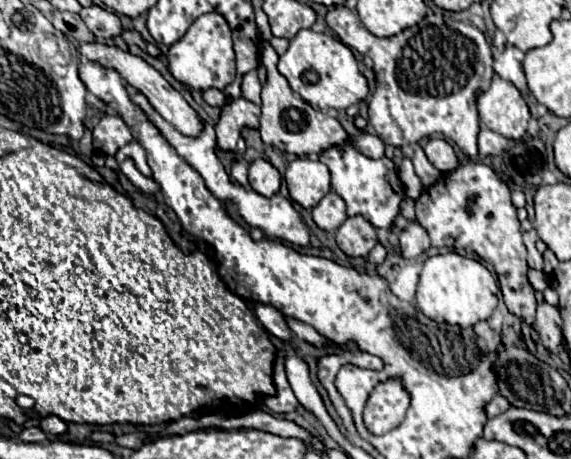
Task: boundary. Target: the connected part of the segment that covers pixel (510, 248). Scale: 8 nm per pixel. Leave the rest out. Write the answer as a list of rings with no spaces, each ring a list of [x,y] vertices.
[[[467,162],[463,164],[463,180],[455,180],[453,174],[443,174],[435,184],[423,188],[415,200],[415,210],[417,222],[429,232],[435,248],[473,248],[479,258],[495,268],[507,308],[525,324],[535,322],[535,290],[527,280],[527,250],[517,210],[511,204],[509,186],[493,168],[481,162]]]

